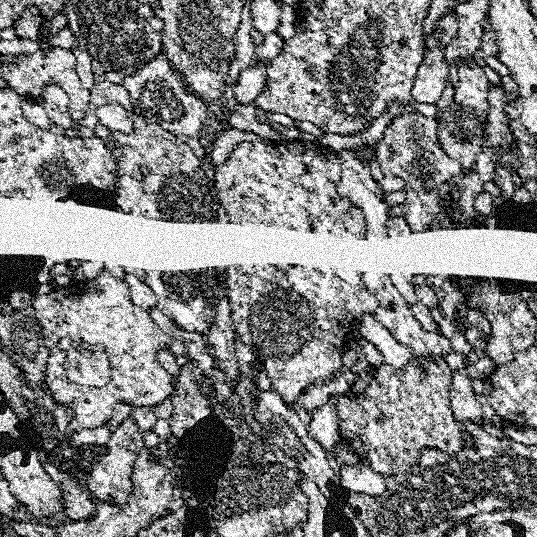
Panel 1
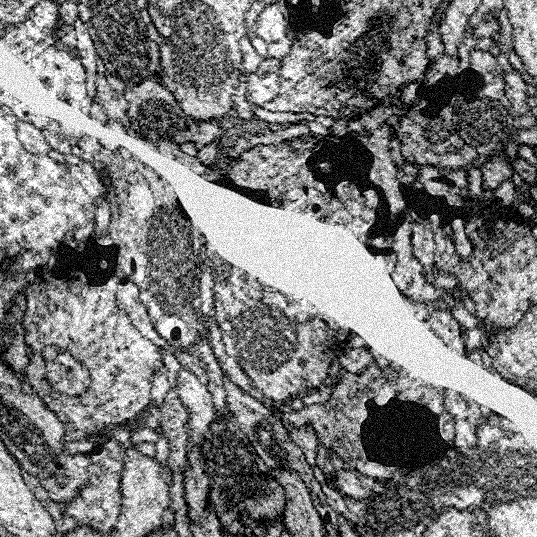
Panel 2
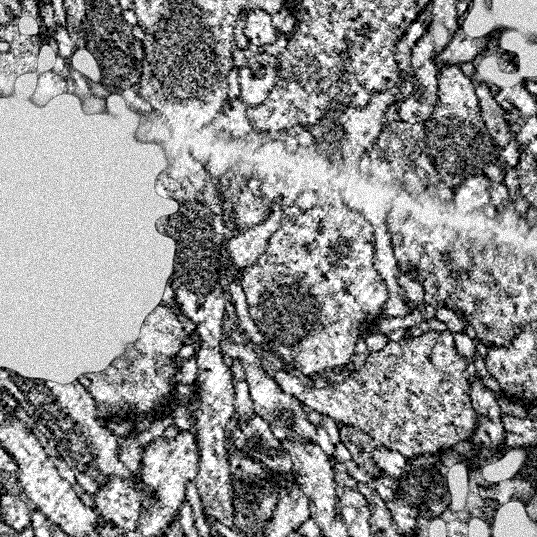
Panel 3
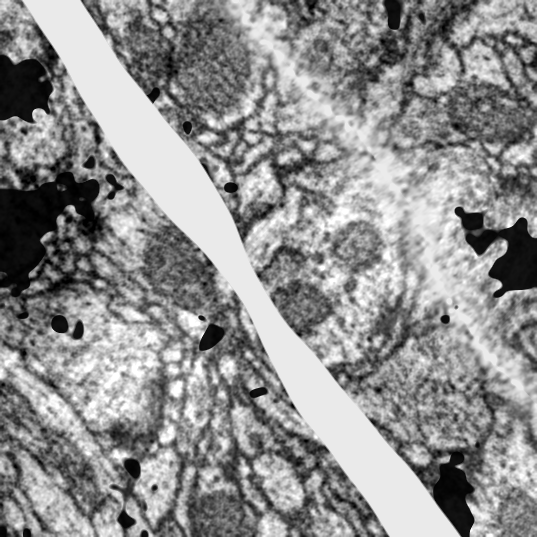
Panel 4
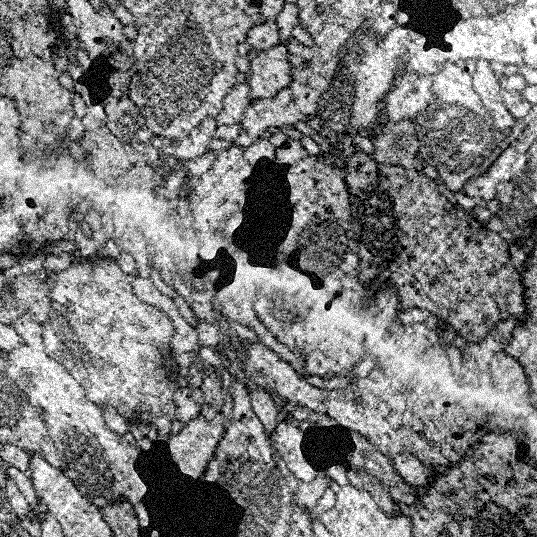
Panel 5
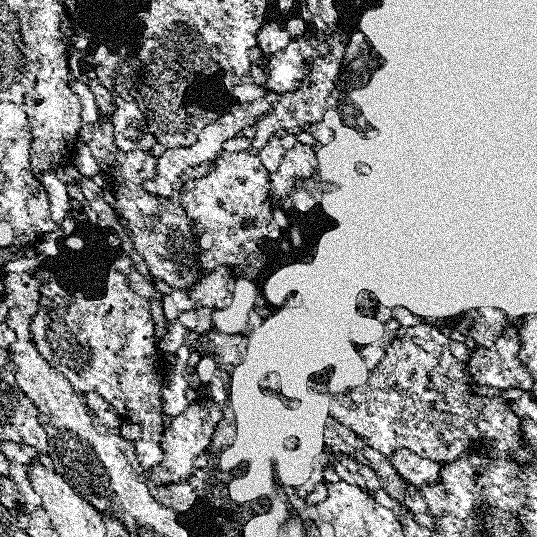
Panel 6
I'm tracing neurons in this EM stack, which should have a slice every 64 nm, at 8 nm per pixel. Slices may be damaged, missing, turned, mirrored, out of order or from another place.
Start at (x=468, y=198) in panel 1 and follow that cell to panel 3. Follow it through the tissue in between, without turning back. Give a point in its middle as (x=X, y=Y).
(x=475, y=193)

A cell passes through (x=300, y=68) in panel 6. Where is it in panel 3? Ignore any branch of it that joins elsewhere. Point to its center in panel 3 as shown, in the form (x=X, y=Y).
(x=256, y=79)

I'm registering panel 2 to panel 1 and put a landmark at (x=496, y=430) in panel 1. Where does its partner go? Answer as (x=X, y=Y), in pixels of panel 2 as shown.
(x=488, y=418)

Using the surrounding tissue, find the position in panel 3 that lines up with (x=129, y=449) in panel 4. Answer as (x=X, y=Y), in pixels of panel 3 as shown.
(x=144, y=432)

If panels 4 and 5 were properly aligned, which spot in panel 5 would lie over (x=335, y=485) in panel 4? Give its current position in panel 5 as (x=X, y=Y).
(x=357, y=464)

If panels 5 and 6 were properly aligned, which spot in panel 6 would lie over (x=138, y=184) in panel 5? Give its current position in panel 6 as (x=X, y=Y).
(x=148, y=186)

